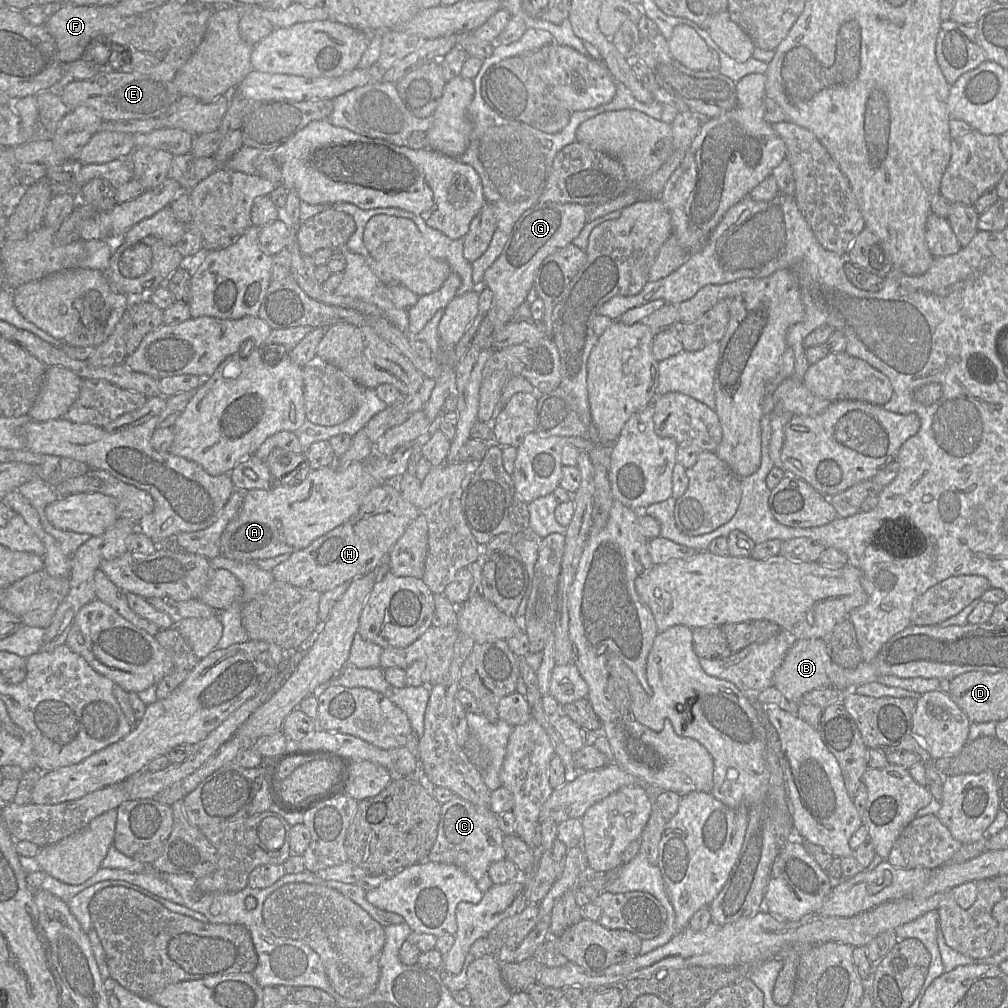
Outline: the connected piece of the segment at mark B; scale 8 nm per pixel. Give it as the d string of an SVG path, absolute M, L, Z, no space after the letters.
M799 639L788 650L783 662L776 669L773 684L790 702L800 702L802 697L815 689L830 687L827 668L831 665L827 639Z

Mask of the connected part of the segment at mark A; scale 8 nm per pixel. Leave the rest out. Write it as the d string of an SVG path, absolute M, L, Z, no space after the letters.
M354 462L346 468L331 465L312 469L305 480L296 486L248 490L244 492L241 509L222 533L221 555L239 562L254 562L302 550L355 515L366 495L377 485L379 483L365 470L363 462Z

